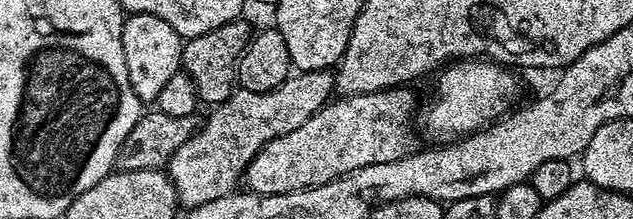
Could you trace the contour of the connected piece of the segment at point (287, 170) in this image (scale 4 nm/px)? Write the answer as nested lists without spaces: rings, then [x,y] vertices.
[[[409,88],[350,94],[330,100],[319,112],[315,112],[315,116],[311,116],[311,120],[307,120],[307,124],[295,128],[295,132],[287,132],[287,136],[279,136],[268,142],[245,170],[244,185],[249,185],[246,187],[254,194],[286,194],[307,190],[310,186],[325,186],[334,178],[344,178],[346,174],[353,174],[359,168],[367,168],[371,164],[399,160],[414,149],[412,118],[416,106],[417,102]]]

